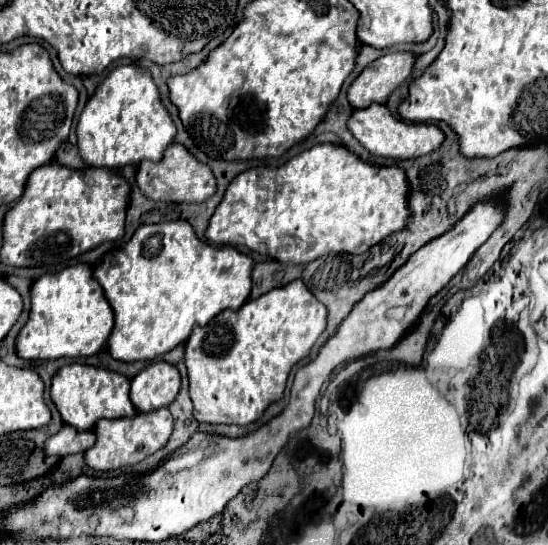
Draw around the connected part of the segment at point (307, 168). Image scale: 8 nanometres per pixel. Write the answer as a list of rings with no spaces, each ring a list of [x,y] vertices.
[[[316,145],[282,167],[258,167],[240,173],[228,185],[224,201],[212,215],[206,237],[216,245],[246,245],[282,263],[298,265],[338,251],[364,253],[384,241],[386,235],[402,231],[410,223],[410,217],[404,169],[396,165],[370,165],[342,145]]]

